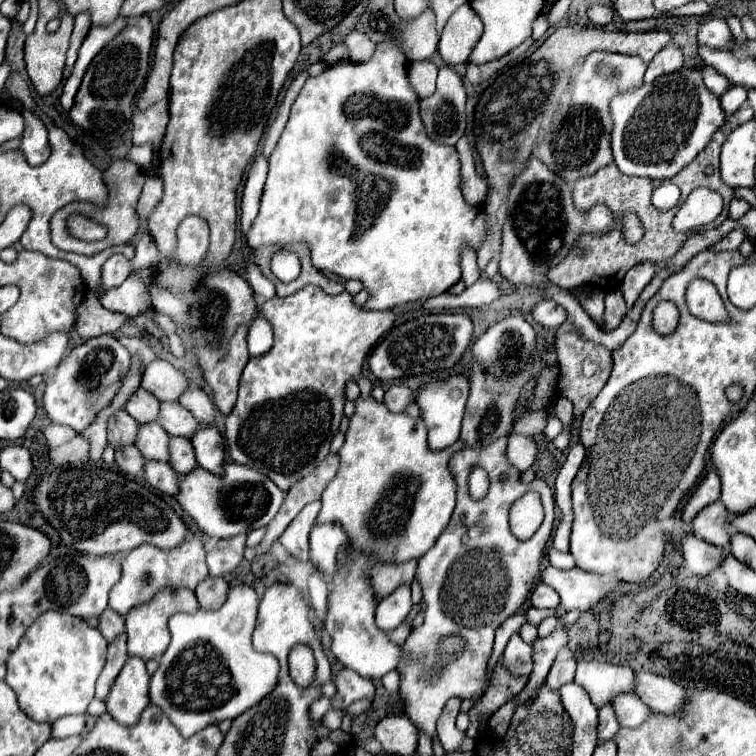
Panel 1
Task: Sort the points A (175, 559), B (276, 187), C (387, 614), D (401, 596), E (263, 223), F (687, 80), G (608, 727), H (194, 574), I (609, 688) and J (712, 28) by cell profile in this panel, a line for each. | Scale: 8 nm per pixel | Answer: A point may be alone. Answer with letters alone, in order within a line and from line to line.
A H
B E
C D
F
G
I
J

